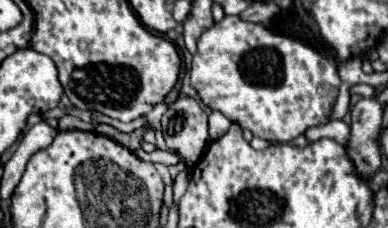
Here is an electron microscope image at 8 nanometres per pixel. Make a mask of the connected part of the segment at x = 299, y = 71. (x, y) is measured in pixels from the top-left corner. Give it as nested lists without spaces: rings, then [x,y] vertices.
[[[224,16],[198,38],[198,52],[192,60],[190,80],[206,106],[220,110],[226,118],[236,120],[242,128],[248,128],[254,136],[268,142],[290,142],[308,128],[330,122],[330,108],[334,108],[340,86],[334,62],[322,58],[300,40],[276,34],[264,24],[248,22],[240,16]]]

